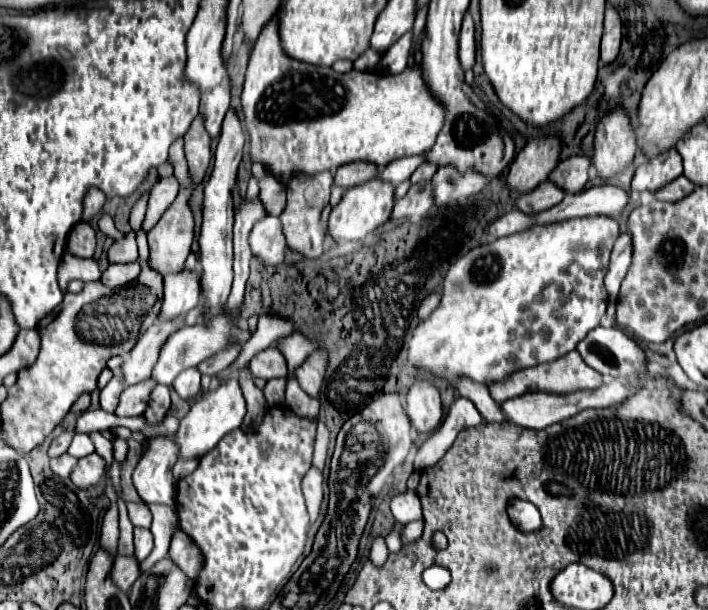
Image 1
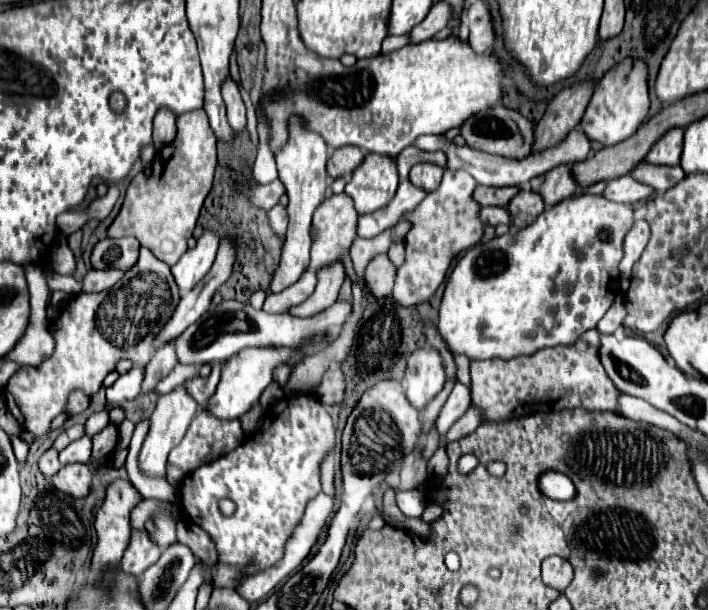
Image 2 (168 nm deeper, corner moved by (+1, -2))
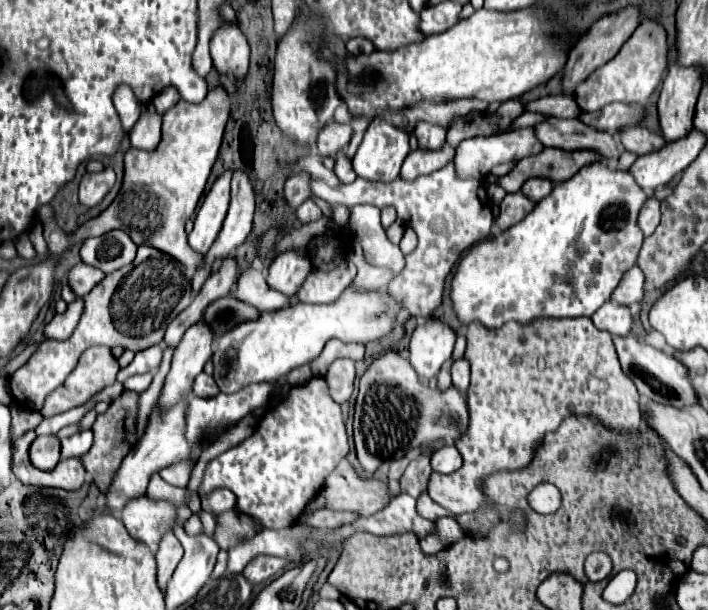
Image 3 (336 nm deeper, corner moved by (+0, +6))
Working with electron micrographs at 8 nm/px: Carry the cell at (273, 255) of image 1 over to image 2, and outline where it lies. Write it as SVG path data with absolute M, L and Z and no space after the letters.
M277 204L275 208L271 208L271 210L267 212L267 218L269 218L271 230L273 230L279 238L283 238L285 232L287 232L287 212L285 212L285 208Z

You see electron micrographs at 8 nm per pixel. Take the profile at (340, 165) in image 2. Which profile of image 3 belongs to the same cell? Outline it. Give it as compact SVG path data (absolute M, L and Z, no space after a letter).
M330 122L330 126L326 126L326 130L320 130L318 134L318 154L320 156L336 156L340 150L346 148L346 144L352 138L352 126L350 124L338 124L338 122Z

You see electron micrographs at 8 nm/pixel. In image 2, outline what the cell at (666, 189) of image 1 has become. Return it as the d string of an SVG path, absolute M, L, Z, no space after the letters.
M641 162L641 166L631 172L631 176L637 178L637 182L651 186L655 194L663 194L665 190L681 182L685 178L685 172L681 170L681 166L647 166L645 162Z

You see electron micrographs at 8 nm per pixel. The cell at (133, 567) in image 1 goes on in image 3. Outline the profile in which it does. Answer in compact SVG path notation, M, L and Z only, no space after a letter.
M142 494L142 498L136 498L122 508L120 518L132 538L146 542L148 548L156 552L162 534L174 528L176 514L176 508L168 500L154 500L148 494Z

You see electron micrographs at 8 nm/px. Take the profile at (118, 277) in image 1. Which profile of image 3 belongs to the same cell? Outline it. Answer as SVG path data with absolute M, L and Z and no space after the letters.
M78 262L78 264L70 270L70 274L68 274L70 288L72 288L72 292L74 292L78 298L86 296L96 284L102 282L102 278L104 278L104 274L102 274L98 268L92 268L92 266L84 264L84 262Z

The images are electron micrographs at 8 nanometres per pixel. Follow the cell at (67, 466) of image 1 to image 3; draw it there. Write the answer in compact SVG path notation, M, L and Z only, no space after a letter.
M38 436L30 446L30 462L40 470L52 470L60 460L60 440L56 436Z

